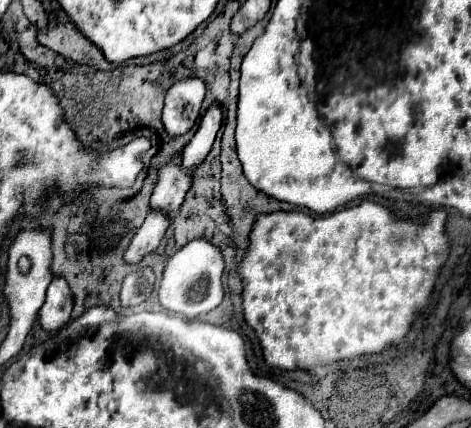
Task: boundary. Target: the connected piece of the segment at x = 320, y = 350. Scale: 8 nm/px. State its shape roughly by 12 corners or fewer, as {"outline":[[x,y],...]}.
{"outline":[[448,213],[256,217],[268,367],[380,355],[428,305]]}

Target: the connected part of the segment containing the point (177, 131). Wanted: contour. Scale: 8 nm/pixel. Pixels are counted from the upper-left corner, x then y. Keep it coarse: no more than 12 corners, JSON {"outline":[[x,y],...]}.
{"outline":[[184,79],[168,89],[162,121],[168,135],[194,127],[206,87]]}

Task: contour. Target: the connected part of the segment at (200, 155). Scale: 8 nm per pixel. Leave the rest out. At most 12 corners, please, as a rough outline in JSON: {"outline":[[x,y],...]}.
{"outline":[[218,105],[204,113],[196,135],[182,151],[194,171],[208,157],[220,129]]}

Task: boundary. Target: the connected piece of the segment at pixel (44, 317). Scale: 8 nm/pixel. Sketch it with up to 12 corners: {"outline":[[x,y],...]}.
{"outline":[[54,277],[40,309],[44,331],[60,331],[72,315],[72,291]]}

